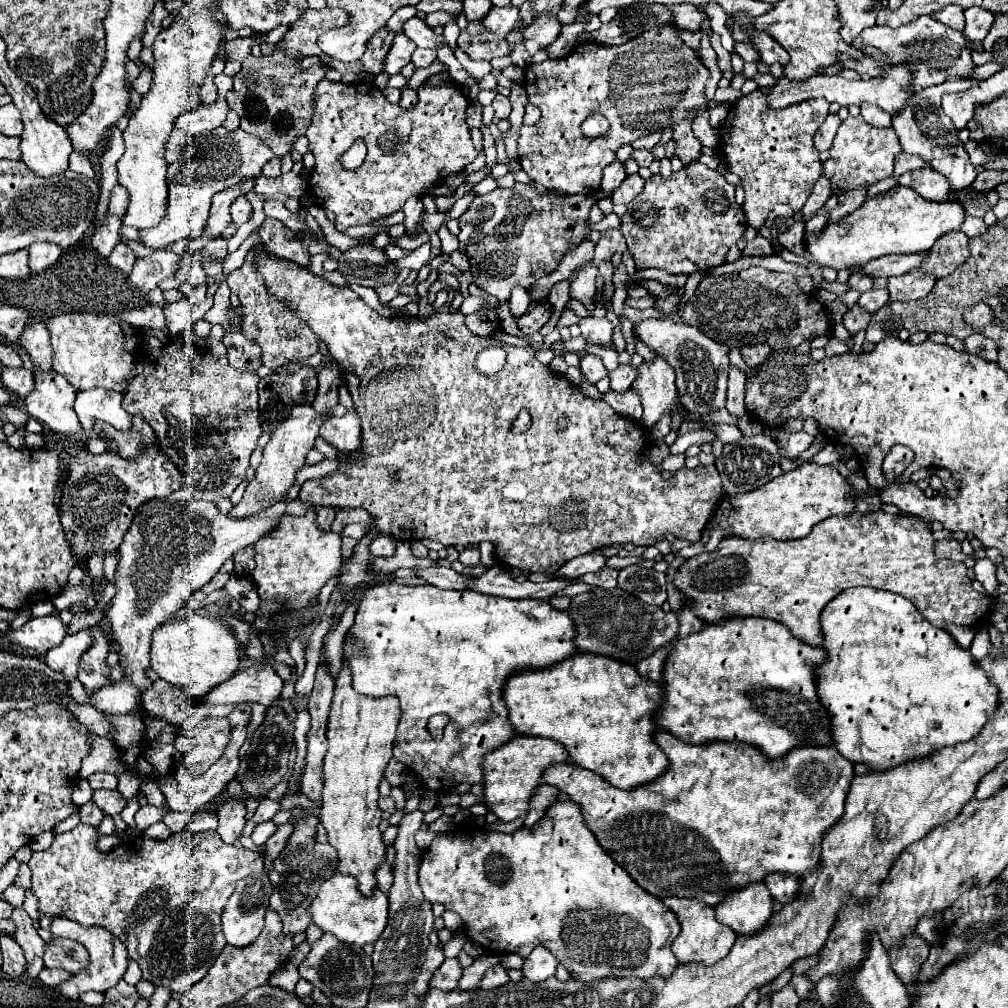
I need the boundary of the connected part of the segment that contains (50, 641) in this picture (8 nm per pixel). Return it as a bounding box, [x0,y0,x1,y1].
[7,616,65,654]

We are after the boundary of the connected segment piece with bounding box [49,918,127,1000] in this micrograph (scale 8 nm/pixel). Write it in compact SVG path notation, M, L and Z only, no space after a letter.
M55 918L51 922L49 930L53 932L53 936L63 936L63 938L71 938L71 940L81 942L87 948L87 952L89 952L89 966L87 966L87 970L81 970L77 974L73 974L69 980L65 980L63 984L54 987L54 990L61 994L61 996L65 996L69 1000L77 1000L83 992L89 992L89 990L105 992L107 988L115 986L123 978L123 974L127 970L127 948L109 930L99 928L99 926L85 928L79 922L73 922L69 918Z

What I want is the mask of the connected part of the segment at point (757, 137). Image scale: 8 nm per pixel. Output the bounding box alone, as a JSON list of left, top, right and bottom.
[717,90,829,228]

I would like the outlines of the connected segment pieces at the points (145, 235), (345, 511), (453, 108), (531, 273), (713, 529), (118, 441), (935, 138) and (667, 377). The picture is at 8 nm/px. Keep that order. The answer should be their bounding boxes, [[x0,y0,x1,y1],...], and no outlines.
[[141,126,275,250],[331,508,373,532],[305,80,477,232],[457,182,597,300],[679,462,855,558],[93,414,157,458],[891,78,980,192],[631,354,679,428]]

